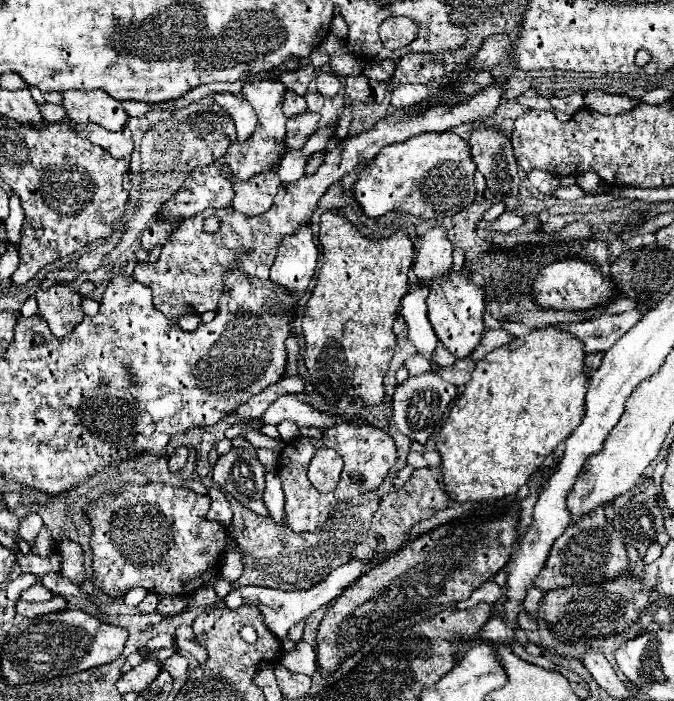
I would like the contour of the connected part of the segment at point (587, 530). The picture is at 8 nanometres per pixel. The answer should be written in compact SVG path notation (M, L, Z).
M604 507L594 513L594 517L586 517L586 521L578 521L554 541L552 551L546 559L546 565L534 579L534 585L542 591L558 589L562 585L572 583L594 583L604 579L614 579L618 573L630 571L630 563L626 557L626 547L620 541L620 535L614 531L614 527L604 517Z

